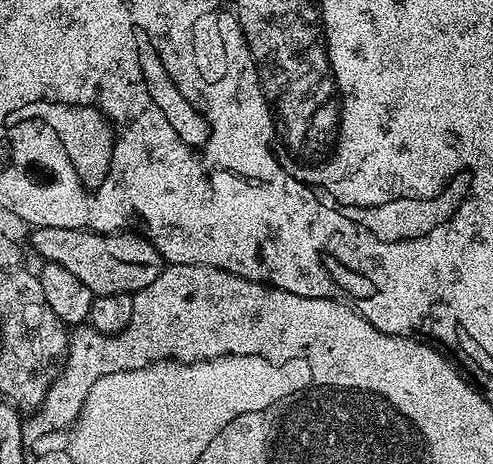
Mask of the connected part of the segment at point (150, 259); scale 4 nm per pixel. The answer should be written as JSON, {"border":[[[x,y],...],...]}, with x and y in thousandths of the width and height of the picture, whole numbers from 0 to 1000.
{"border":[[[71,489],[65,502],[65,537],[99,571],[124,571],[152,593],[164,610],[183,619],[189,640],[274,634],[312,601],[335,575],[335,560],[323,541],[274,498],[247,502],[195,502],[187,494],[152,494],[150,489]]]}

